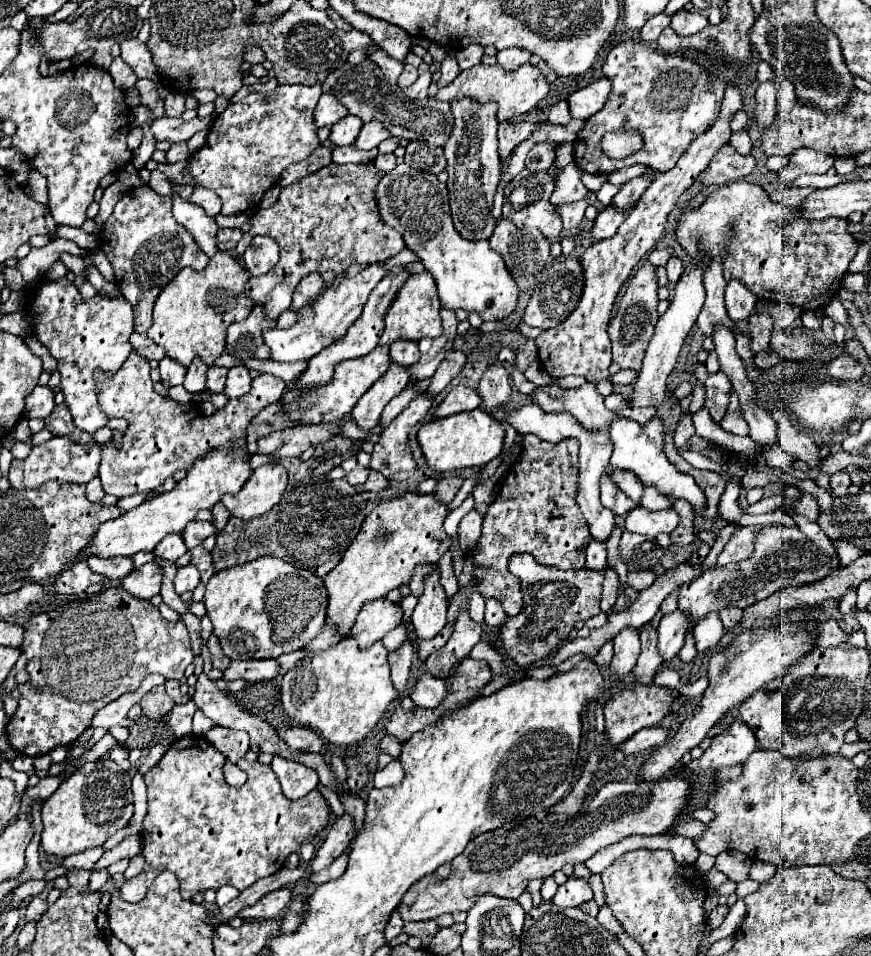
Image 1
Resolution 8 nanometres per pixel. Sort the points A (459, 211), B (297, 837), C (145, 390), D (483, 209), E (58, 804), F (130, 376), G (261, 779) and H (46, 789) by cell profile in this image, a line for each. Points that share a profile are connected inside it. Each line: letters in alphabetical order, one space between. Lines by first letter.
A D
B G
C F
E
H

